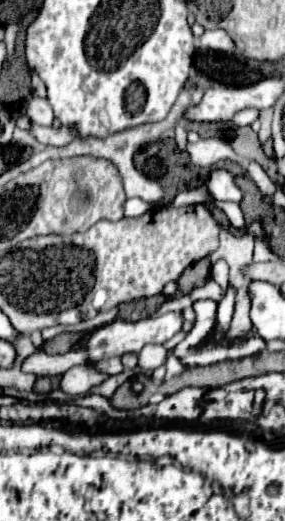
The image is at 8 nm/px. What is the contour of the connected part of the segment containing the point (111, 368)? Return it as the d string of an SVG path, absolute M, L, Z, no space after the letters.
M107 358L107 360L101 360L99 364L95 364L95 368L103 374L113 376L113 374L119 374L123 370L123 364L121 364L119 358Z

